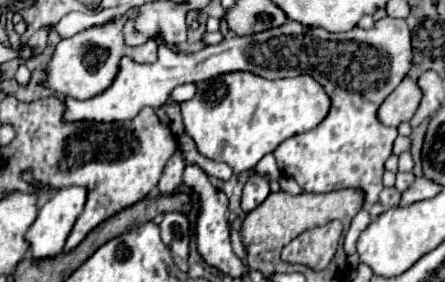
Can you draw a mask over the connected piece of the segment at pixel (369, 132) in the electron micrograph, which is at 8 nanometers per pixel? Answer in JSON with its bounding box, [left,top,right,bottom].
[63,17,413,205]

